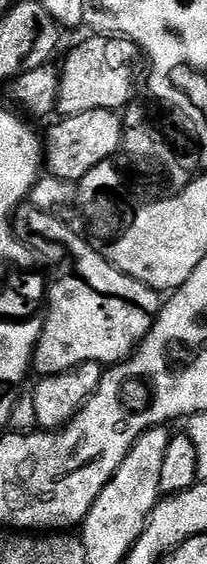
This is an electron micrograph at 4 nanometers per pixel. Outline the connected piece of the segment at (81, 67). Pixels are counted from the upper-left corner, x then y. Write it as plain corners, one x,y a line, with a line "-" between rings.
91,35
88,41
75,45
67,53
63,65
58,66
59,71
59,94
56,97
54,112
59,117
72,117
81,115
85,111
101,111
109,109
122,111
132,104
135,93
135,68
141,65
141,50
125,37
114,35

